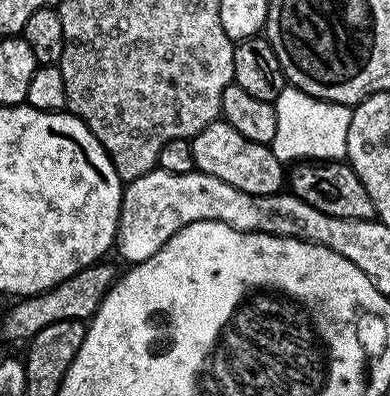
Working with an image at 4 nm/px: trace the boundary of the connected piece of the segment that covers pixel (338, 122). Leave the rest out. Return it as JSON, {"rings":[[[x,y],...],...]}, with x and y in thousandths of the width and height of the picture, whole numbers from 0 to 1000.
{"rings":[[[733,217],[710,240],[705,260],[715,298],[715,318],[705,328],[705,348],[695,366],[705,399],[723,409],[887,402],[890,318],[900,318],[905,285],[897,265],[851,263],[749,217]]]}

